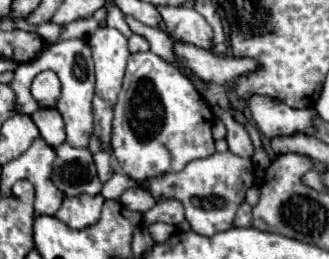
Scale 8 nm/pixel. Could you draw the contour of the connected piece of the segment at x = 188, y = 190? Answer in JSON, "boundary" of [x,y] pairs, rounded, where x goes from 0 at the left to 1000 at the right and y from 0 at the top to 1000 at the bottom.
{"boundary":[[[699,579],[681,595],[650,587],[632,610],[571,625],[571,641],[547,664],[444,687],[419,710],[444,726],[474,772],[529,764],[553,780],[565,811],[565,849],[578,857],[584,888],[608,911],[644,911],[657,896],[681,896],[705,880],[711,826],[723,795],[742,780],[748,734],[772,710],[772,633],[760,610],[729,610]]]}

